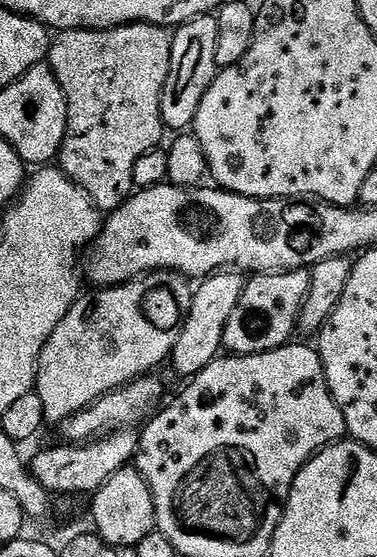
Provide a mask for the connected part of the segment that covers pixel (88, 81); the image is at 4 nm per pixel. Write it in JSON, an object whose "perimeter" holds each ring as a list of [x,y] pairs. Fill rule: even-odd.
{"perimeter":[[[126,24],[123,28],[110,28],[107,30],[64,30],[59,33],[60,36],[51,41],[50,47],[46,53],[47,63],[51,64],[58,82],[62,86],[62,94],[66,94],[66,106],[68,107],[68,125],[66,126],[66,138],[60,147],[58,157],[58,167],[60,171],[66,173],[91,198],[93,204],[100,209],[101,213],[111,214],[117,208],[124,205],[124,201],[133,195],[134,189],[132,179],[134,178],[134,165],[138,163],[138,158],[142,154],[157,151],[161,147],[160,139],[166,135],[164,119],[162,118],[162,106],[160,99],[164,93],[164,83],[170,74],[170,62],[172,61],[172,36],[165,29],[155,24]],[[116,40],[148,40],[144,48],[116,48]]]}

